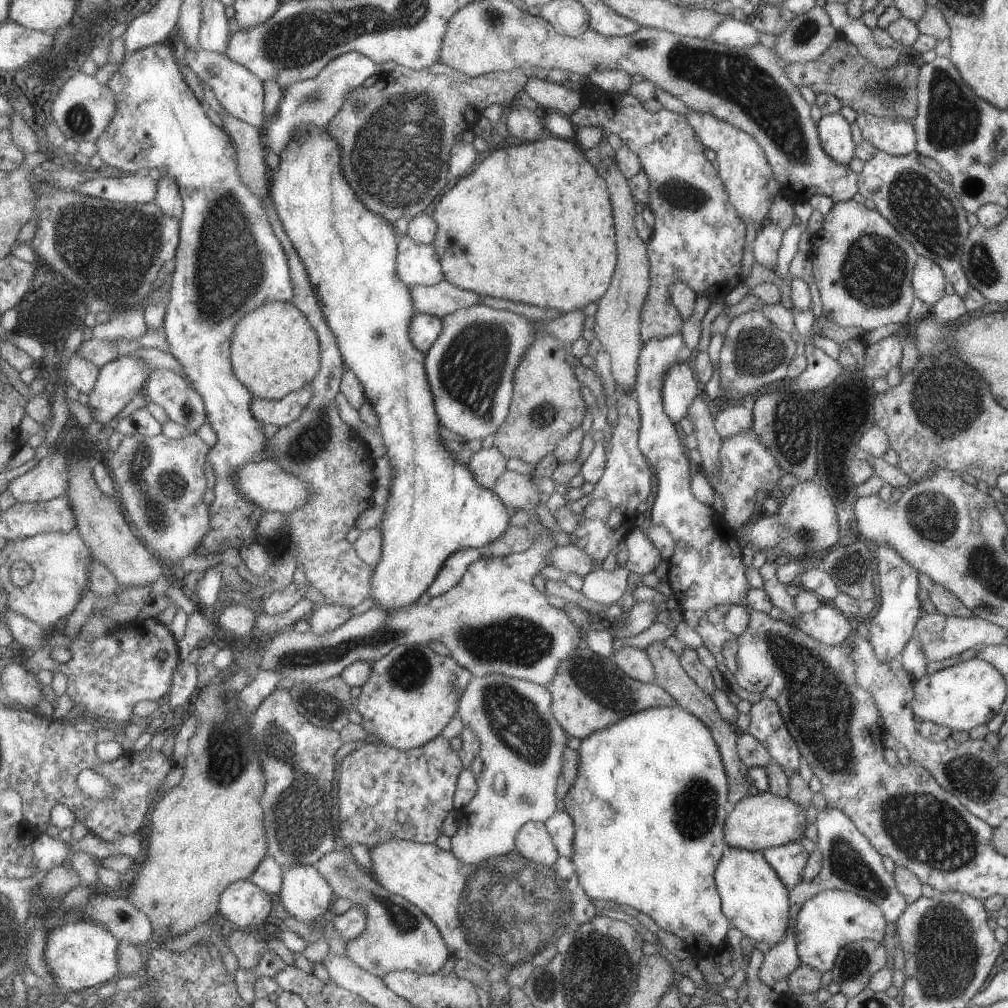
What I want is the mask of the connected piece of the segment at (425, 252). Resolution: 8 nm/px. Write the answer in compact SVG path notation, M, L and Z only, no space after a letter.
M408 234L400 237L399 273L408 286L436 286L447 279L435 244L418 244Z

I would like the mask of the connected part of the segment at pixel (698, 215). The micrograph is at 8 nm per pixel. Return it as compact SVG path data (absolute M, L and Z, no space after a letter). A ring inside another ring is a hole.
M586 93L585 104L572 114L571 119L579 128L582 126L601 126L605 135L612 133L621 138L622 144L641 160L642 168L650 181L650 210L655 216L652 233L647 242L650 261L650 288L641 311L642 346L652 338L668 338L682 332L684 319L680 311L670 300L670 284L686 282L692 292L714 301L722 299L741 283L742 254L746 244L746 223L738 216L736 208L730 202L724 182L708 158L704 155L705 146L697 137L696 131L683 114L662 108L656 113L646 110L642 102L632 94Z

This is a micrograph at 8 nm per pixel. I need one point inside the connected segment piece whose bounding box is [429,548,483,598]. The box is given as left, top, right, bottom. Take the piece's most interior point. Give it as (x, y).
(452, 574)

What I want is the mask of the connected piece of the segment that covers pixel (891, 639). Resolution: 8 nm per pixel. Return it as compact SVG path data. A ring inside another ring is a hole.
M877 544L875 548L880 574L880 609L876 616L867 621L869 627L868 642L874 648L874 654L882 662L890 662L899 658L906 644L916 634L916 624L920 620L922 604L918 599L918 573L914 566L910 566L892 546Z

